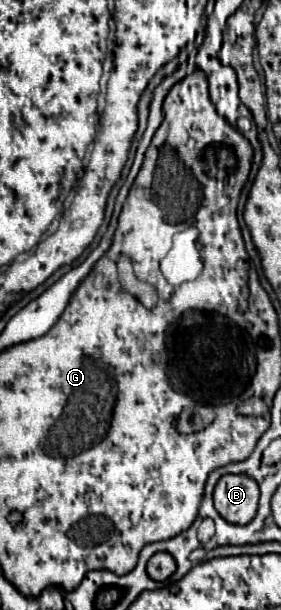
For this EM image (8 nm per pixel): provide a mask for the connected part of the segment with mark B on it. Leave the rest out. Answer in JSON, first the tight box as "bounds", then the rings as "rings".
{"bounds":[214,475,260,525],"rings":[[[222,475],[214,487],[214,507],[228,521],[246,525],[254,519],[258,509],[260,489],[248,475]]]}

